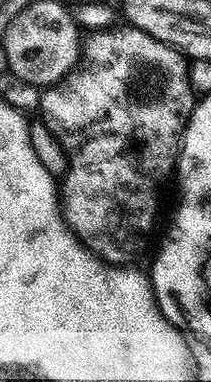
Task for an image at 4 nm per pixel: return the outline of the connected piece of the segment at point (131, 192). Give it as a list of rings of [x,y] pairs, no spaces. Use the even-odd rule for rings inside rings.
[[[115,27],[111,30],[97,31],[88,38],[87,44],[83,49],[83,64],[79,71],[74,71],[65,77],[64,80],[50,85],[41,94],[41,108],[39,110],[40,120],[44,121],[45,126],[57,137],[57,141],[65,148],[65,158],[69,160],[67,172],[59,181],[59,208],[61,216],[65,218],[65,223],[71,230],[74,237],[81,242],[84,248],[88,249],[94,257],[101,258],[102,261],[124,266],[137,252],[144,243],[144,233],[149,233],[153,229],[153,224],[157,221],[157,192],[161,189],[161,184],[165,181],[165,176],[174,172],[179,146],[181,144],[181,134],[183,126],[189,121],[193,113],[195,104],[195,94],[189,86],[188,66],[186,58],[167,43],[159,43],[151,35],[132,27]]]

